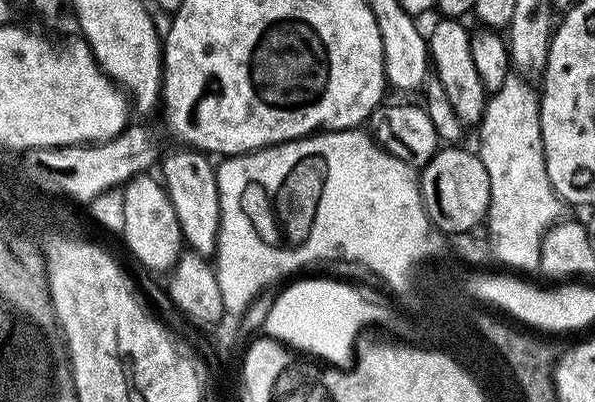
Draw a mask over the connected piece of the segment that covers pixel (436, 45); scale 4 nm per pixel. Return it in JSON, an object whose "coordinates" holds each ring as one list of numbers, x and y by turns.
{"coordinates":[[439,19,432,27,431,33,429,29,429,61,433,66,434,76,438,77,441,86,445,87,457,119,464,127,475,127,483,120,489,94,481,83,481,75,477,75,477,67,473,64,471,33,463,24,459,19]]}

